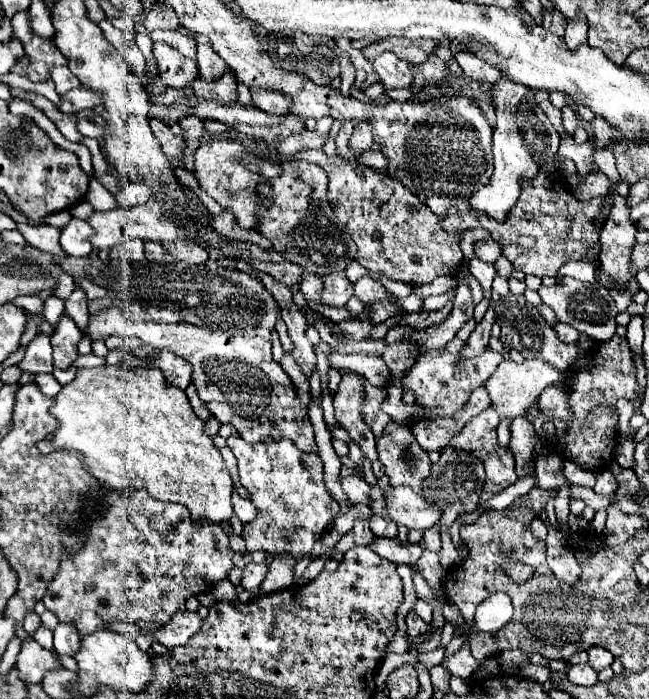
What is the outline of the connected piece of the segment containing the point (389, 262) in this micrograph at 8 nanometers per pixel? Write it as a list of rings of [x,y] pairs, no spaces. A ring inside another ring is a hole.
[[[302,151],[300,155],[292,155],[292,159],[308,159],[318,163],[328,173],[328,201],[334,209],[336,217],[348,227],[354,243],[358,245],[356,261],[372,275],[384,275],[392,281],[402,281],[406,285],[418,287],[434,281],[440,275],[456,275],[462,265],[460,251],[460,233],[446,233],[440,227],[440,217],[436,217],[419,198],[396,179],[386,177],[380,171],[374,171],[356,159],[350,161],[340,155],[326,155],[324,151]]]

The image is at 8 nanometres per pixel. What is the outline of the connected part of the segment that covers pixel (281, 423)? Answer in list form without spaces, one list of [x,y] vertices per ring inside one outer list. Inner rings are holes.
[[[106,307],[88,317],[88,327],[84,335],[92,341],[118,335],[122,339],[136,337],[144,345],[154,349],[166,349],[192,365],[192,379],[198,397],[208,407],[208,411],[220,421],[234,425],[240,437],[248,443],[276,443],[280,439],[290,439],[300,451],[316,453],[316,441],[312,423],[308,419],[308,409],[298,405],[296,391],[282,371],[282,367],[272,359],[270,341],[250,335],[228,335],[224,331],[208,331],[194,327],[190,323],[162,325],[162,323],[134,323],[124,317],[118,307]]]

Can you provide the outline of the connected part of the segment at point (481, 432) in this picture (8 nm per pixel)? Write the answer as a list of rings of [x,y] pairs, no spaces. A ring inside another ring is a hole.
[[[492,406],[488,407],[478,416],[474,417],[462,431],[460,435],[456,435],[454,439],[450,439],[448,447],[452,447],[454,451],[464,451],[470,453],[472,457],[476,457],[478,461],[484,463],[484,471],[486,471],[486,481],[482,485],[482,495],[480,499],[486,501],[490,495],[496,495],[500,491],[504,491],[506,487],[510,487],[512,483],[516,483],[516,473],[514,473],[514,459],[510,449],[500,447],[498,445],[497,426],[500,418]]]

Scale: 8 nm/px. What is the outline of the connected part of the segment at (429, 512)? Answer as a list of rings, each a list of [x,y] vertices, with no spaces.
[[[388,487],[384,491],[384,501],[390,519],[412,529],[430,529],[442,515],[434,505],[420,499],[410,487]]]

